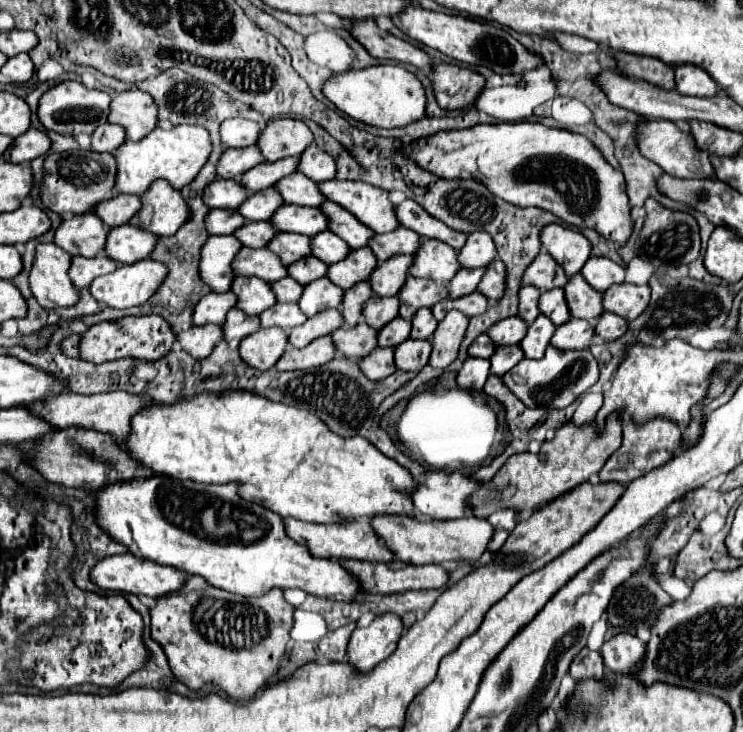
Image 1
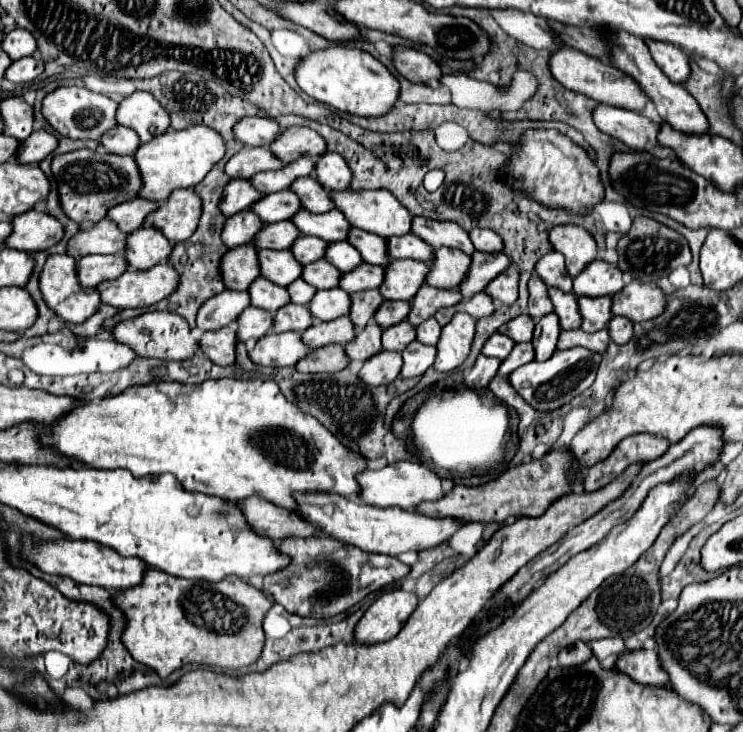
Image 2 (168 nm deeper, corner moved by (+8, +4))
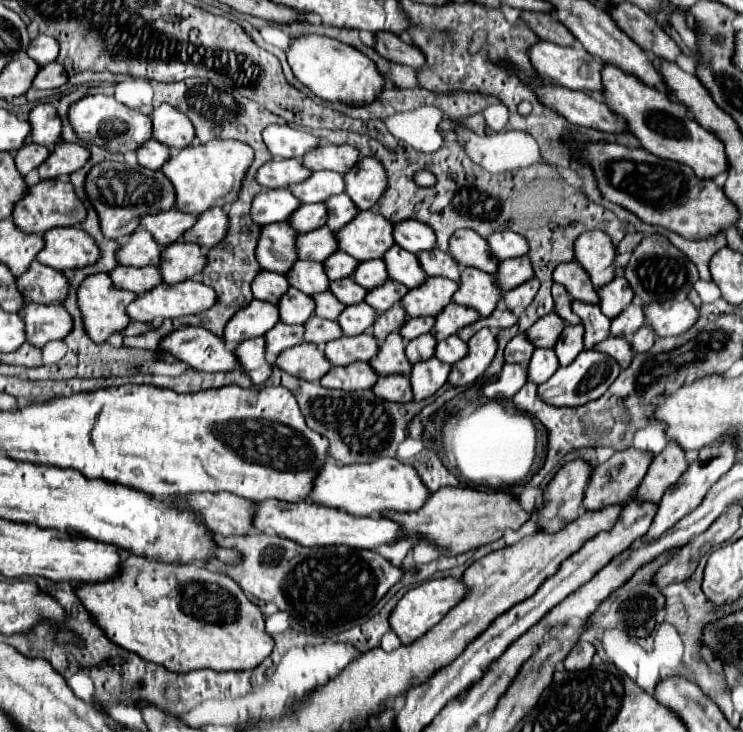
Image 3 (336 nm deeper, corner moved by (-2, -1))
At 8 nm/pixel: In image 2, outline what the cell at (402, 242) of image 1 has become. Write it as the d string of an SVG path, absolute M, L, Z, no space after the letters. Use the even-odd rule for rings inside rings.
M406 234L400 238L388 238L388 254L392 254L392 260L410 258L410 260L426 262L426 264L434 260L434 248L430 244L426 244L416 234Z

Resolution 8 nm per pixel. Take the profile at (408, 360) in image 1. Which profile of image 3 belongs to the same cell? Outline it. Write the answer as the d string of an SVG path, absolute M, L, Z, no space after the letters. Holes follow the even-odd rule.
M426 359L426 363L414 363L410 381L412 381L412 391L414 399L420 401L432 393L436 393L448 379L450 365L442 363L440 359Z

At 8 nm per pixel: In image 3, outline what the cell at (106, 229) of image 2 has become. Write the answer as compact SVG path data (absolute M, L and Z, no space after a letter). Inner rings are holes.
M138 229L134 231L134 235L128 237L126 243L122 243L116 249L116 259L120 265L134 265L134 267L158 265L160 247L146 229Z

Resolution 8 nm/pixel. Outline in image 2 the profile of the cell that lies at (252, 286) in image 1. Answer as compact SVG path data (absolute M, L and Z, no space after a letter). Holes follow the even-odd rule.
M264 276L260 280L256 280L248 292L252 298L252 306L268 310L268 312L276 312L282 306L290 304L288 290L282 286L276 286L274 282L268 282Z

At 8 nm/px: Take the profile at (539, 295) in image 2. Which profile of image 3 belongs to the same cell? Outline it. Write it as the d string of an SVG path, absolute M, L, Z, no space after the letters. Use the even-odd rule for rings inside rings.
M554 283L554 285L552 285L552 297L554 297L554 313L556 313L556 315L562 315L562 319L564 319L566 325L576 325L576 323L580 323L578 315L574 317L572 309L570 309L572 297L568 295L568 291L566 291L560 283Z

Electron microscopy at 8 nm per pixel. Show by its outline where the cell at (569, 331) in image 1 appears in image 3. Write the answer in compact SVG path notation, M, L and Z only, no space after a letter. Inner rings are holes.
M606 337L602 343L598 343L598 347L594 347L596 351L602 351L610 357L614 357L620 367L628 367L632 361L632 347L626 339L622 337Z

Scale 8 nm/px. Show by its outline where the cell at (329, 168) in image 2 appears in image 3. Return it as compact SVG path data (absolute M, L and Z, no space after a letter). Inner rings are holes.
M374 157L358 159L358 167L344 175L346 193L356 203L358 209L366 211L378 203L380 195L386 189L386 171L382 163Z

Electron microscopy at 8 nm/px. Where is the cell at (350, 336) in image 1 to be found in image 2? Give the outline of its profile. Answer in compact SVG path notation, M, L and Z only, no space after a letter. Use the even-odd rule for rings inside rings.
M374 320L368 322L368 326L360 334L356 334L354 342L346 346L348 358L358 360L358 362L366 362L368 358L376 356L378 352L382 352L380 338L382 338L382 328Z

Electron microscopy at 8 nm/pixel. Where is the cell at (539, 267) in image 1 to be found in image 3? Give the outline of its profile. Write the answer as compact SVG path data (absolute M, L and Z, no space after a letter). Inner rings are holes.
M566 261L554 269L554 281L564 285L566 291L584 303L598 303L598 295L594 285L590 283L590 277L586 271L580 267L578 261Z

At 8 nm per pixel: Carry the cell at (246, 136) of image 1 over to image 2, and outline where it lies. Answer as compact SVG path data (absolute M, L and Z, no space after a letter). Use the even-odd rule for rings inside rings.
M248 116L234 126L234 134L246 146L270 146L278 138L280 126L274 118Z

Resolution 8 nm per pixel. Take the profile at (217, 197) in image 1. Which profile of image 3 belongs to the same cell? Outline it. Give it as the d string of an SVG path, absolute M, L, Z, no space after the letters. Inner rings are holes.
M262 189L250 207L250 217L258 225L268 225L276 221L286 221L290 213L300 205L300 201L288 191L266 191Z

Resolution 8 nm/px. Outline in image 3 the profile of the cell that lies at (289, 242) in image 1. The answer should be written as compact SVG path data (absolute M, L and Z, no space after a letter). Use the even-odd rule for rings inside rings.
M334 251L334 255L330 255L330 259L326 259L322 263L326 267L326 275L330 281L334 279L342 279L342 277L350 277L354 267L358 265L358 261L350 255L346 255L344 251Z

